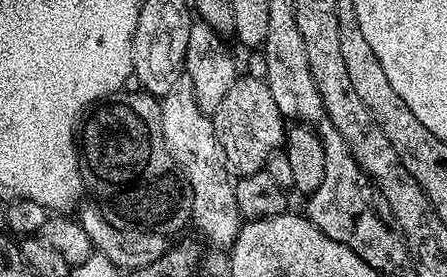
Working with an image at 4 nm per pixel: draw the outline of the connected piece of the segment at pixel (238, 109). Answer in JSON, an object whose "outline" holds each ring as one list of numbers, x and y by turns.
{"outline":[[237,77,227,96,223,96,223,104,212,110,211,117,217,143,221,145,226,167,234,179,262,173,266,169,265,161,285,145,286,119,275,100,271,100,268,84,260,77]]}

